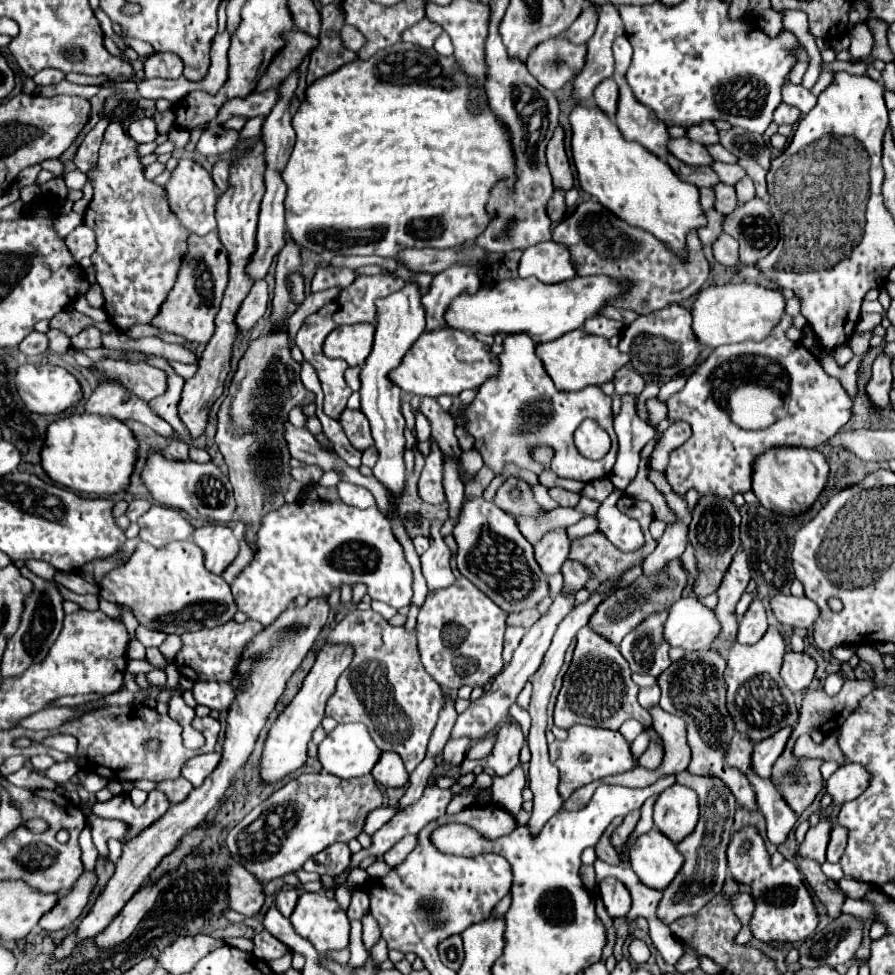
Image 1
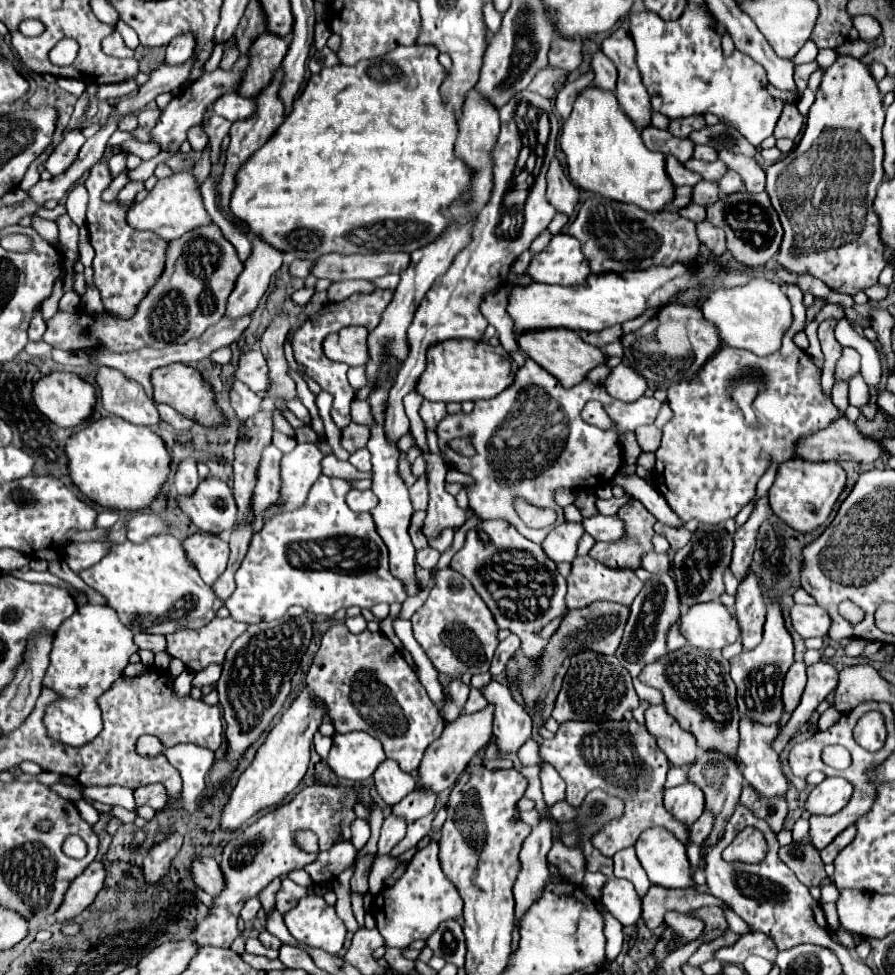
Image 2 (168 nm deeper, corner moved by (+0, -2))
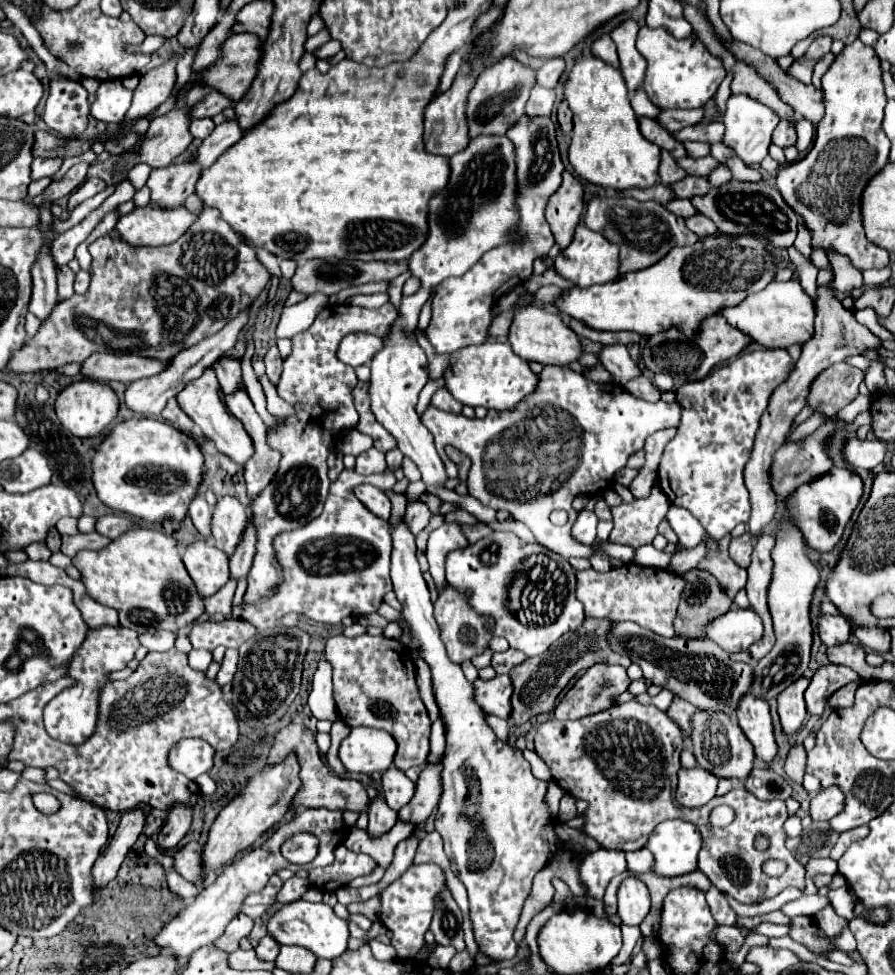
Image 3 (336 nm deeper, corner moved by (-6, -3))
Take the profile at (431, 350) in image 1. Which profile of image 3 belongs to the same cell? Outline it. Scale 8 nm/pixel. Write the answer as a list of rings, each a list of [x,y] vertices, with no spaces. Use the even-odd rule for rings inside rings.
[[[487,341],[479,347],[463,347],[461,357],[443,375],[447,391],[463,405],[485,407],[495,411],[507,411],[535,391],[537,375],[529,369],[529,363],[513,353],[509,343]]]

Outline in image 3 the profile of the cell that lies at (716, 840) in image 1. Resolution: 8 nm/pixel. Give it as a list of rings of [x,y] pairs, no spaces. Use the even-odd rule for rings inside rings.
[[[697,711],[695,719],[693,719],[691,741],[693,741],[693,755],[699,763],[699,767],[703,767],[705,771],[713,773],[719,779],[745,781],[745,777],[753,769],[755,755],[751,751],[751,743],[747,743],[747,737],[743,735],[743,731],[739,731],[737,723],[733,719],[727,719],[727,715],[723,715],[723,713],[705,715],[703,711]]]

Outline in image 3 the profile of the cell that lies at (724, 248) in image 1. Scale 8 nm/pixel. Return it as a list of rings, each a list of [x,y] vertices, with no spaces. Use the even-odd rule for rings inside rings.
[[[693,215],[687,219],[687,227],[697,233],[699,237],[707,237],[707,235],[715,235],[717,227],[715,223],[711,223],[711,219],[707,219],[705,215]]]

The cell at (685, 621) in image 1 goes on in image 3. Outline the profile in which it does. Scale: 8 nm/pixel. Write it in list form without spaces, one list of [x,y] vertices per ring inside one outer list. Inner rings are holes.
[[[731,609],[725,615],[713,619],[711,623],[705,625],[705,637],[715,641],[723,651],[727,653],[737,653],[737,651],[747,651],[755,641],[759,641],[763,635],[763,623],[757,613],[751,609]]]

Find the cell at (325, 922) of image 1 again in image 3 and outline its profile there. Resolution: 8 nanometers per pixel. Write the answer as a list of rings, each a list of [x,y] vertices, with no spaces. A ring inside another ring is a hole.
[[[299,899],[295,903],[289,903],[287,907],[281,907],[267,923],[267,931],[275,941],[281,945],[301,945],[311,949],[321,959],[337,959],[345,953],[347,941],[349,941],[349,927],[345,919],[339,919],[335,911],[325,903],[309,903],[305,899]]]

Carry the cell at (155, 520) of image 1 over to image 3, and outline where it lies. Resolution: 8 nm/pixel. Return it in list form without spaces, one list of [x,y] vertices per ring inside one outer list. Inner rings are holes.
[[[105,515],[105,517],[99,517],[99,521],[97,521],[97,531],[111,539],[117,539],[119,535],[123,535],[131,529],[137,529],[137,525],[123,515]]]

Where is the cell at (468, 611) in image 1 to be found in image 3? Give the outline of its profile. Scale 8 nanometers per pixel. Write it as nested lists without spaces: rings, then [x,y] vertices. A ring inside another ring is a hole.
[[[449,583],[441,589],[437,601],[435,601],[435,621],[439,625],[439,631],[441,631],[441,641],[445,643],[445,649],[447,649],[447,655],[453,663],[463,663],[463,661],[469,661],[473,659],[475,655],[481,655],[491,639],[493,639],[493,629],[487,627],[493,623],[493,619],[489,615],[481,615],[477,613],[469,601],[467,601],[467,593],[461,593],[457,591],[455,587],[451,587]]]

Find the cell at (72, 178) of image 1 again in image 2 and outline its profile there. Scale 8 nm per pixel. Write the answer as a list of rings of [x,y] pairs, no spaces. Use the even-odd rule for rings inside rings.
[[[79,182],[69,194],[67,194],[67,202],[65,202],[67,214],[71,216],[71,220],[81,228],[85,226],[85,208],[87,208],[87,190],[85,186]]]

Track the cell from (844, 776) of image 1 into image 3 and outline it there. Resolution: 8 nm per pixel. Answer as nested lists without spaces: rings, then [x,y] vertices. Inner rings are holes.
[[[839,787],[821,789],[809,807],[809,815],[813,821],[829,821],[845,809],[845,793]]]

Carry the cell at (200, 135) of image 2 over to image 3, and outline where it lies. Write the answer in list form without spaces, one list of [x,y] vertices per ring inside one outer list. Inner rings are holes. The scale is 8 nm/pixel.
[[[195,119],[193,123],[191,123],[191,127],[189,127],[189,131],[191,131],[191,135],[193,137],[197,137],[197,139],[205,139],[211,131],[213,131],[213,121],[211,119]]]

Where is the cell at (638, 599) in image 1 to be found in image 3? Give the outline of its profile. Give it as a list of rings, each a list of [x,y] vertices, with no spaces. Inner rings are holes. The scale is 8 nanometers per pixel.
[[[587,617],[583,621],[583,625],[579,625],[575,631],[569,631],[565,635],[561,635],[561,639],[557,639],[547,653],[543,655],[535,655],[535,657],[527,657],[523,663],[519,663],[517,667],[511,669],[509,677],[513,681],[513,697],[511,697],[511,705],[513,705],[513,713],[511,713],[511,721],[517,725],[527,723],[531,717],[537,715],[545,715],[551,713],[557,701],[557,695],[565,689],[565,685],[581,671],[585,671],[587,667],[595,665],[595,663],[615,663],[615,665],[623,665],[629,667],[631,659],[613,653],[609,647],[609,631],[613,627],[611,619],[591,619]]]

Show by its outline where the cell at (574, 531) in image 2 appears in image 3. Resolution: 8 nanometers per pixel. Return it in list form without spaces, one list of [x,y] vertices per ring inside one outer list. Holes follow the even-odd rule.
[[[581,511],[573,529],[571,529],[571,535],[573,535],[575,541],[579,541],[583,545],[591,545],[595,541],[595,527],[597,527],[595,513]]]

